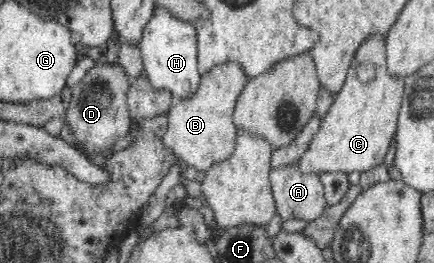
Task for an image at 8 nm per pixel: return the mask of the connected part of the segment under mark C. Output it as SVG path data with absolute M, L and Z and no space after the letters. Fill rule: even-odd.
M371 33L354 56L345 84L334 94L333 104L325 118L320 119L317 134L297 162L301 171L317 175L323 172L361 173L381 166L389 152L389 144L396 136L404 79L388 72L383 33Z

